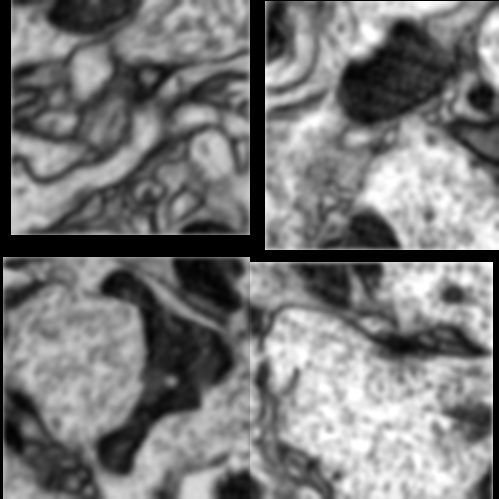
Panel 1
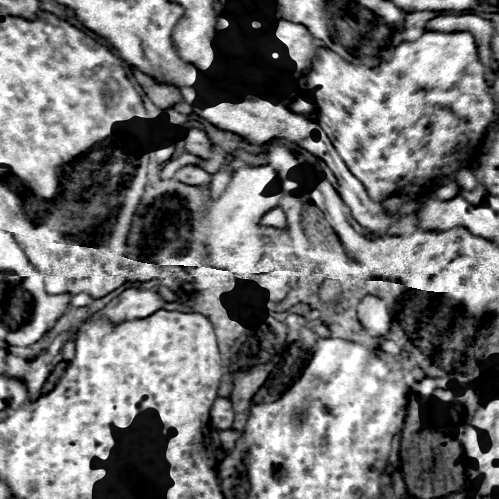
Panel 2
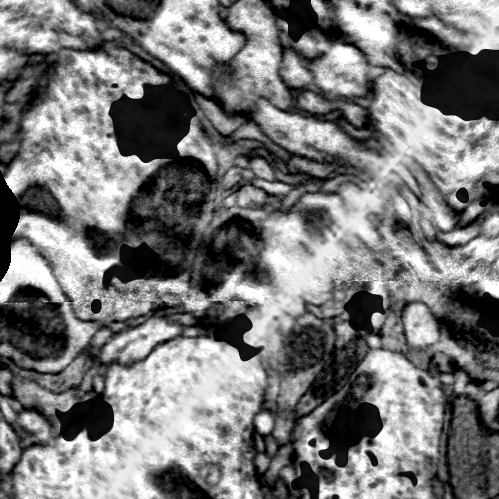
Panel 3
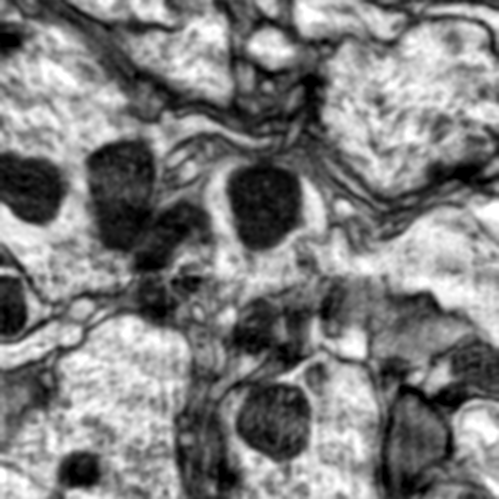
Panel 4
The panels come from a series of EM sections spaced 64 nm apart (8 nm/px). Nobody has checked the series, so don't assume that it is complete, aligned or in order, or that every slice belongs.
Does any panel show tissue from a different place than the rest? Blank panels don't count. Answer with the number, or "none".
none

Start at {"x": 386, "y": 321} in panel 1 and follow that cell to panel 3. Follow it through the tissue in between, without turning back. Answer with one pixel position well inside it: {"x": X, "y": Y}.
{"x": 265, "y": 422}

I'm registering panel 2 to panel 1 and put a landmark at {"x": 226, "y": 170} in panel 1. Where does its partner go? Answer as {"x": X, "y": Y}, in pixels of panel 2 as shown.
{"x": 246, "y": 209}

